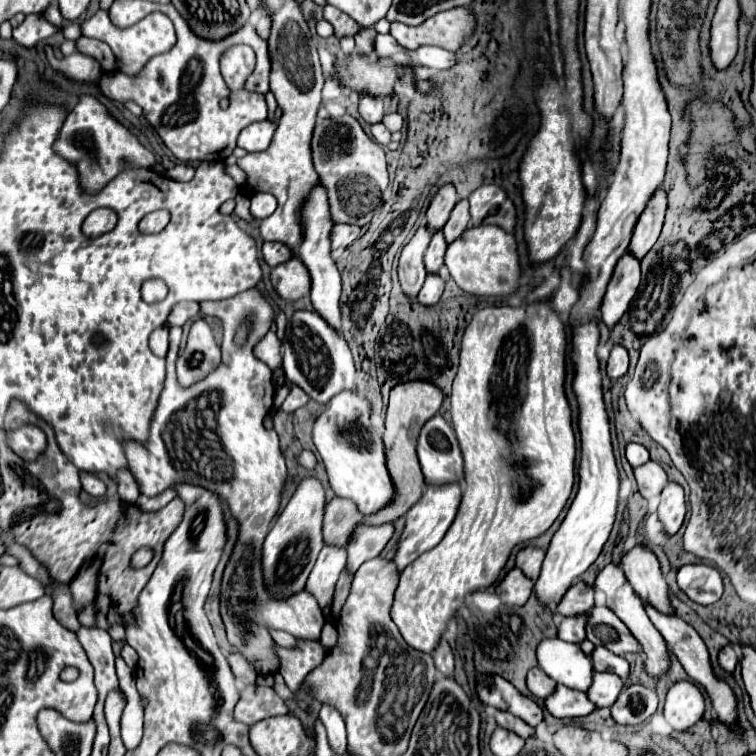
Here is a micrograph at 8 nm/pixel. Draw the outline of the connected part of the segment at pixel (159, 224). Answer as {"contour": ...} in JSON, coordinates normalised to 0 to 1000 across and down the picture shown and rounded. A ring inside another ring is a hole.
{"contour":[[[206,279],[206,282],[196,282],[188,292],[185,292],[185,306],[188,308],[209,308],[220,300],[220,295],[225,292],[225,279]]]}

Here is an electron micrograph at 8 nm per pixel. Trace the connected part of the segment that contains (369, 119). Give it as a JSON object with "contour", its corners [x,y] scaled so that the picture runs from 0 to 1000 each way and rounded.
{"contour":[[[481,126],[479,128],[479,134],[476,134],[476,152],[479,152],[479,157],[484,160],[484,163],[503,163],[505,160],[505,155],[511,152],[508,149],[508,136],[505,136],[505,131],[495,131],[495,128],[487,128],[487,126]]]}

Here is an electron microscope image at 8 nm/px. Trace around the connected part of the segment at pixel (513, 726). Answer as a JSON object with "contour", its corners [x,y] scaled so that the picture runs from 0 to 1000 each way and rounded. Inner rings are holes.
{"contour":[[[656,940],[656,943],[653,943],[653,948],[656,948],[659,959],[664,959],[664,962],[669,962],[669,964],[680,967],[680,970],[685,970],[690,978],[709,975],[706,962],[701,962],[696,954],[690,954],[690,951],[680,948],[677,943],[669,943],[669,940]]]}

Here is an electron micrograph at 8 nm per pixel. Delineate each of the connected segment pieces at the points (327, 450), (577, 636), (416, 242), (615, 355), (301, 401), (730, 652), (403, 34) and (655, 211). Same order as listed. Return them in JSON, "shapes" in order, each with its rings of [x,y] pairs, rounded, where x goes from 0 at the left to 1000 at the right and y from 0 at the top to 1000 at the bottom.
{"shapes":[[[[471,517],[447,520],[415,560],[415,589],[431,615],[437,644],[447,657],[466,660],[481,681],[492,681],[521,657],[521,642],[511,620],[508,586],[492,575],[489,533]]],[[[762,813],[762,816],[746,816],[743,824],[738,827],[738,845],[751,848],[751,851],[770,851],[775,837],[775,816],[772,813]]],[[[556,300],[548,316],[532,329],[532,337],[529,337],[526,369],[529,369],[534,390],[542,396],[553,393],[553,385],[558,382],[558,374],[563,369],[563,356],[561,356],[558,343],[561,343],[561,332],[566,321],[569,321],[569,308],[563,300]]],[[[812,456],[804,472],[802,493],[807,501],[820,501],[831,491],[831,464],[823,456]]],[[[389,509],[389,512],[386,512],[386,517],[384,517],[384,522],[378,525],[378,530],[373,533],[370,541],[378,546],[389,546],[394,538],[402,538],[407,530],[410,530],[410,525]]],[[[960,853],[960,856],[952,861],[950,874],[952,874],[955,885],[960,885],[960,888],[968,890],[971,882],[974,882],[974,877],[976,877],[976,864],[974,864],[974,858],[971,858],[968,853]]],[[[601,9],[569,22],[553,36],[534,30],[519,30],[516,46],[537,65],[553,65],[558,60],[579,60],[593,67],[608,65],[616,52],[630,41],[630,20],[624,12]]],[[[870,250],[865,255],[865,263],[860,263],[857,276],[849,282],[849,287],[841,295],[831,335],[839,337],[844,345],[862,329],[868,321],[876,298],[878,298],[878,279],[881,279],[881,255]]]]}

